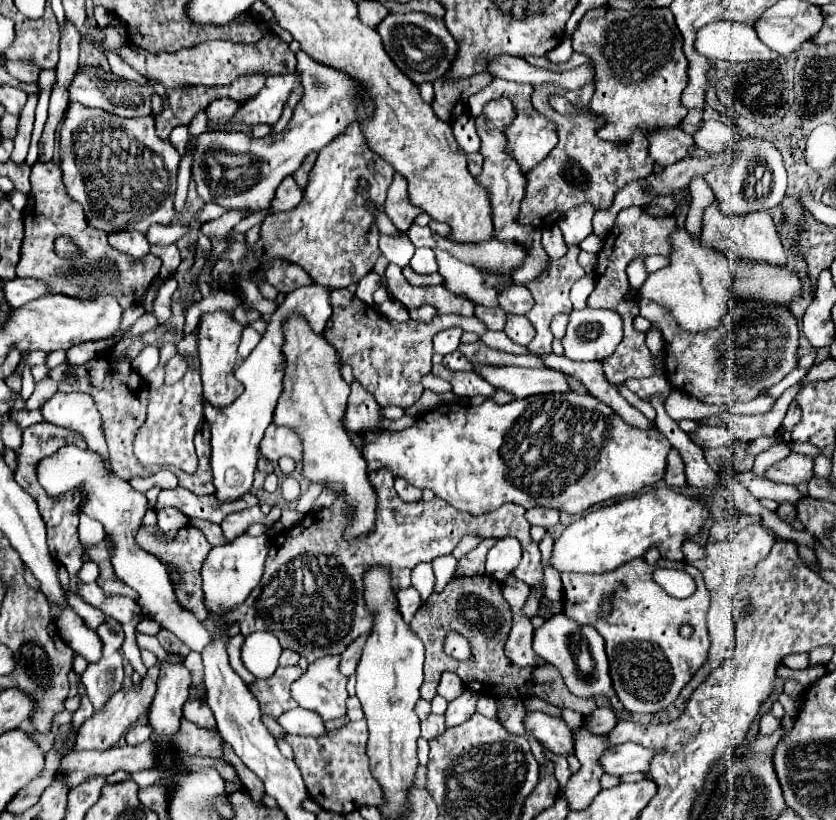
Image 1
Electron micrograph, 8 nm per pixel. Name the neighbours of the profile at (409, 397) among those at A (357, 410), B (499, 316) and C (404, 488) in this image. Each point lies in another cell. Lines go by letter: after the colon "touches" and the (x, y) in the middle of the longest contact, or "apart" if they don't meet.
A: touches (368, 392)
B: touches (480, 320)
C: apart

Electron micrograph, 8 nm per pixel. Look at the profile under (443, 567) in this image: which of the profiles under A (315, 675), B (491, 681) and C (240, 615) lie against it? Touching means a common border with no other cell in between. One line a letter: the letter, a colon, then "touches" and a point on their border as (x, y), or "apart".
A: apart
B: touches (444, 587)
C: touches (441, 555)

